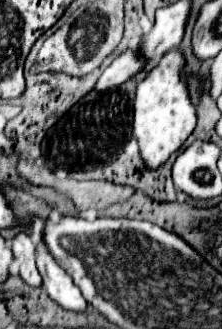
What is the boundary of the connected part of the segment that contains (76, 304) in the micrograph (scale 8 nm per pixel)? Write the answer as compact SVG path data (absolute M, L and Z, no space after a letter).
M41 240L37 244L37 268L43 276L43 288L59 306L63 306L69 312L87 310L87 302L81 296L79 288L75 288L75 284L71 282L67 272L61 270L61 266L57 266L55 260L51 260L47 250L43 250Z

